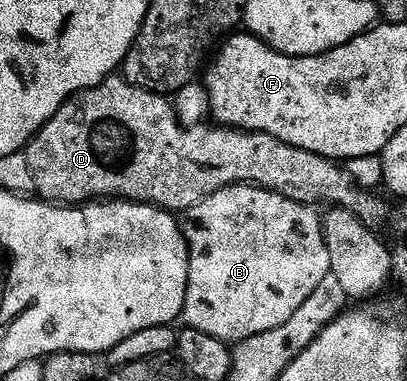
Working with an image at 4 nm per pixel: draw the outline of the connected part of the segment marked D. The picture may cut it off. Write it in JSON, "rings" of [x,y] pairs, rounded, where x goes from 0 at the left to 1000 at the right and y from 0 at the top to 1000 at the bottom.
{"rings":[[[297,197],[268,199],[238,228],[187,244],[167,260],[66,378],[61,399],[61,444],[71,465],[76,454],[76,475],[96,504],[88,509],[138,538],[192,543],[256,522],[290,522],[334,528],[339,538],[381,538],[440,564],[494,533],[494,522],[565,486],[631,486],[639,499],[658,496],[681,512],[700,512],[700,522],[720,522],[742,538],[845,549],[919,604],[951,580],[951,538],[929,517],[931,507],[882,488],[835,425],[769,407],[769,396],[749,396],[710,375],[690,375],[690,365],[671,365],[671,354],[649,349],[560,339],[528,323],[457,339],[440,320],[428,273],[403,247],[327,228],[327,218]]]}

